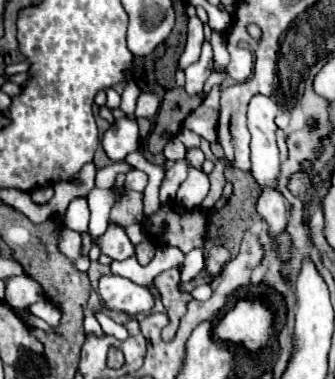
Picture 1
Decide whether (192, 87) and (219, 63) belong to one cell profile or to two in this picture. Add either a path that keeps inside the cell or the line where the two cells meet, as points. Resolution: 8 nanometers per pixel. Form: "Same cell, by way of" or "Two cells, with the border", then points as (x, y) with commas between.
Two cells, with the border (209, 32), (211, 34), (210, 43), (212, 46), (212, 55), (214, 58), (213, 68)

